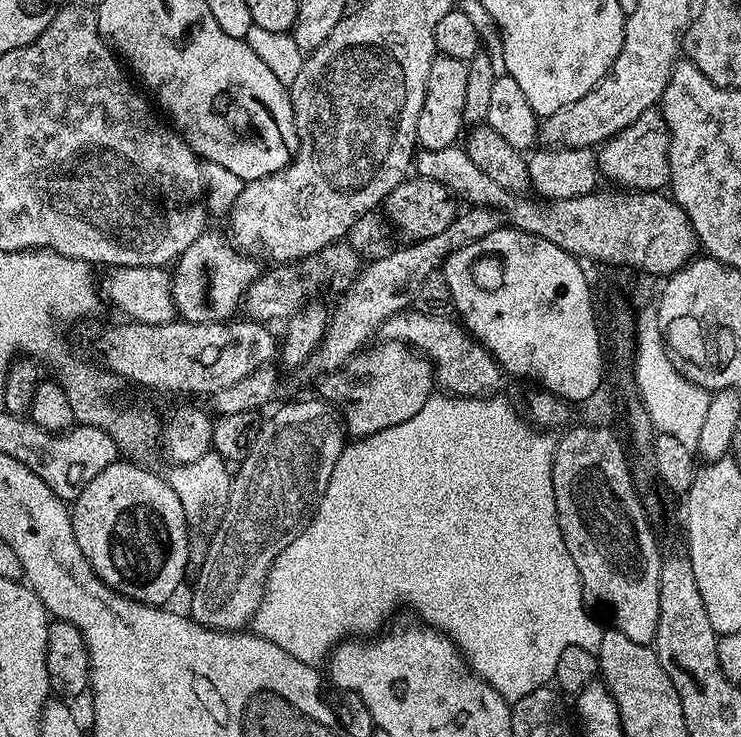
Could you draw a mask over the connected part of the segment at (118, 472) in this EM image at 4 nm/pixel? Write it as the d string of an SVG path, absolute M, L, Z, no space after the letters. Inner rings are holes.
M117 462L106 466L82 494L71 505L72 529L74 538L86 554L86 562L118 594L137 600L139 604L167 605L168 599L180 588L184 580L184 571L188 568L188 515L178 502L178 494L168 485L163 475L155 476L148 468L139 468L136 464Z

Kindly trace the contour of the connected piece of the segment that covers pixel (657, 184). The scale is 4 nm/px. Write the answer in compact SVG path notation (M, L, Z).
M656 108L634 118L626 130L610 137L598 148L598 172L624 190L659 192L672 183L670 172L670 130L666 118Z

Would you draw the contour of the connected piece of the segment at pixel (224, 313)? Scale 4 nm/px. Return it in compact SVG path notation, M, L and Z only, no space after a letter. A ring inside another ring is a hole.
M206 230L201 236L194 238L194 242L190 242L190 246L186 246L186 250L181 254L180 259L175 261L174 267L171 269L172 297L176 303L179 319L187 323L219 324L233 319L241 311L244 296L248 293L248 287L260 277L261 265L256 265L252 261L255 259L251 255L233 247L229 237L223 231L221 232Z

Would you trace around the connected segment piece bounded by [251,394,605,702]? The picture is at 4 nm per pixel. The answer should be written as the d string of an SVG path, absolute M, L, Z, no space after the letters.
M434 394L428 399L426 406L422 406L422 410L414 414L414 418L406 418L406 422L398 422L398 426L378 430L378 434L361 436L345 443L338 458L338 466L334 466L334 474L308 525L302 530L302 534L298 534L298 538L294 538L294 542L290 542L290 546L286 546L286 550L282 550L282 554L278 554L274 566L270 566L268 586L264 590L256 617L251 622L255 635L266 637L274 642L274 646L282 646L282 650L286 650L286 654L294 654L298 662L320 666L323 660L325 663L331 657L332 649L338 642L349 638L368 638L379 633L385 627L384 619L395 608L409 604L417 612L415 615L429 628L436 628L449 636L458 645L470 667L509 702L526 698L526 694L551 685L556 678L558 658L562 655L562 650L566 650L566 646L582 646L582 650L595 652L602 642L605 629L584 603L578 566L574 566L574 558L570 558L570 550L566 550L566 542L562 538L556 517L552 467L557 437L551 431L533 426L500 398L496 394Z

